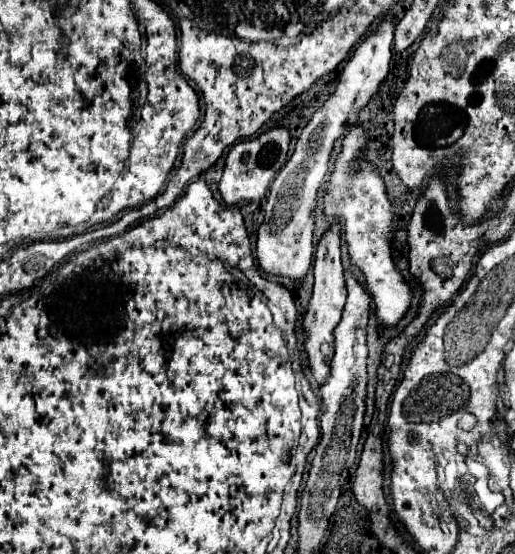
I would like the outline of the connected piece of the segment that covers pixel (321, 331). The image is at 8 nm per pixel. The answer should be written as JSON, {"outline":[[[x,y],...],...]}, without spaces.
{"outline":[[[332,227],[322,233],[318,247],[316,247],[316,259],[314,259],[314,293],[308,305],[308,313],[304,317],[304,331],[308,333],[308,339],[304,343],[308,361],[312,367],[312,375],[322,383],[328,377],[330,359],[334,355],[334,339],[332,329],[338,325],[342,309],[346,303],[346,285],[342,275],[342,261],[340,261],[340,229]]]}

